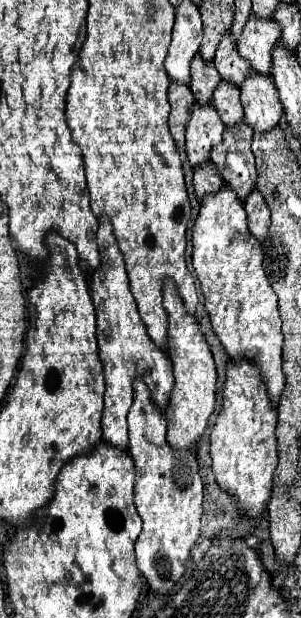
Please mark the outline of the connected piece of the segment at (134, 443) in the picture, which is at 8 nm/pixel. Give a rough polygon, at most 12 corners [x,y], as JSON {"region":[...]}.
{"region":[[141,377],[127,415],[141,575],[171,593],[199,537],[193,449]]}

